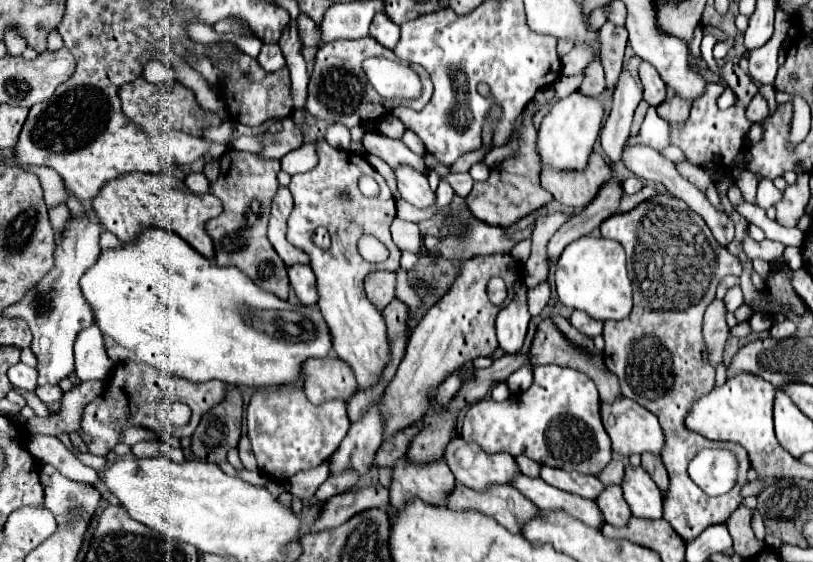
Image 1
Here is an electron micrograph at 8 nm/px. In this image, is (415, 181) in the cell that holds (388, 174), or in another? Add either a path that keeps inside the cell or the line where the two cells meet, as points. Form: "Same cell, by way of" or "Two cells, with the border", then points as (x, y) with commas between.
Two cells, with the border (393, 167), (393, 172), (395, 172), (395, 178), (397, 179), (398, 189), (404, 200)

